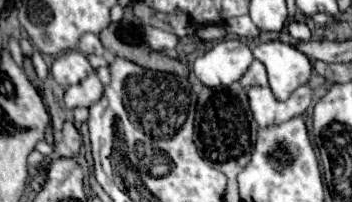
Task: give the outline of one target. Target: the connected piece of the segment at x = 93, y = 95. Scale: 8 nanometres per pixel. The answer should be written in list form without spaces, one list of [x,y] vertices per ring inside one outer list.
[[[91,73],[85,81],[73,85],[73,87],[67,87],[65,89],[65,107],[67,109],[77,109],[77,107],[91,107],[93,103],[97,103],[101,99],[101,93],[103,93],[103,85],[97,77],[97,73]]]

